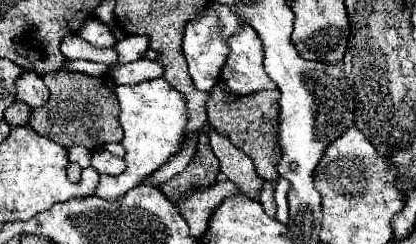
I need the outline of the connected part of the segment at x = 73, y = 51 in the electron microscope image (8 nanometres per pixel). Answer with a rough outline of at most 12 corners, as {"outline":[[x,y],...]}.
{"outline":[[78,34],[60,44],[64,58],[118,62],[116,48],[94,48]]}

